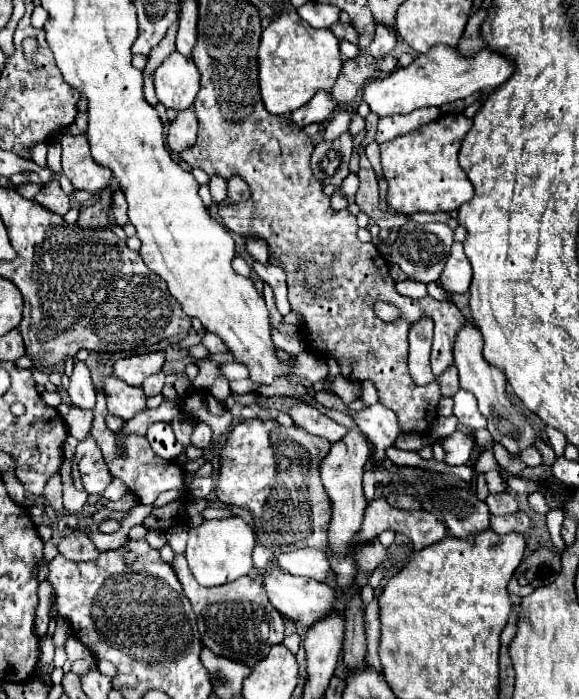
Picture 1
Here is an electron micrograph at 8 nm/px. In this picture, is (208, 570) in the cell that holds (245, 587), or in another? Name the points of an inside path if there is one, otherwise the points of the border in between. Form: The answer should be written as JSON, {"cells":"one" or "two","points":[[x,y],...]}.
{"cells":"two","points":[[184,554],[193,577],[203,587],[220,587],[221,585],[239,580],[239,577],[252,575]]}

